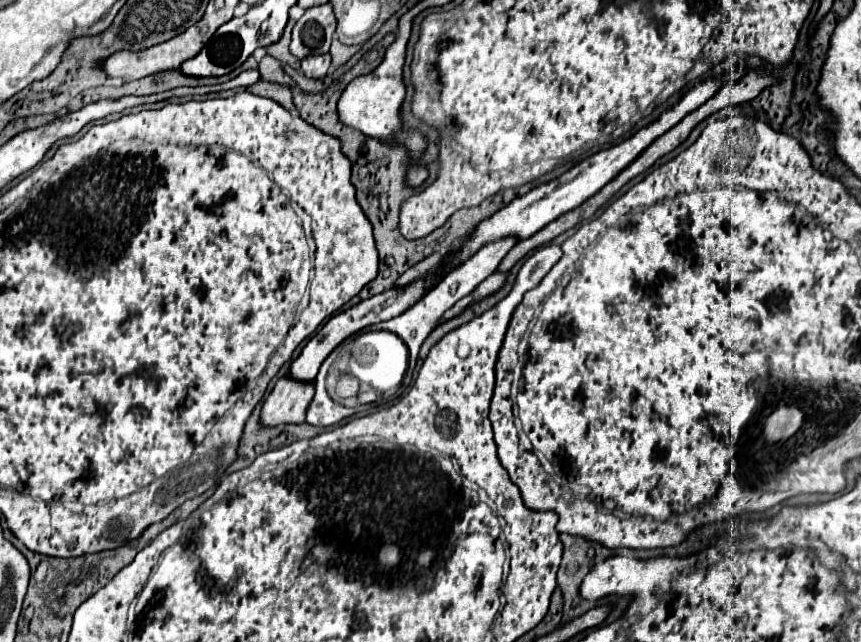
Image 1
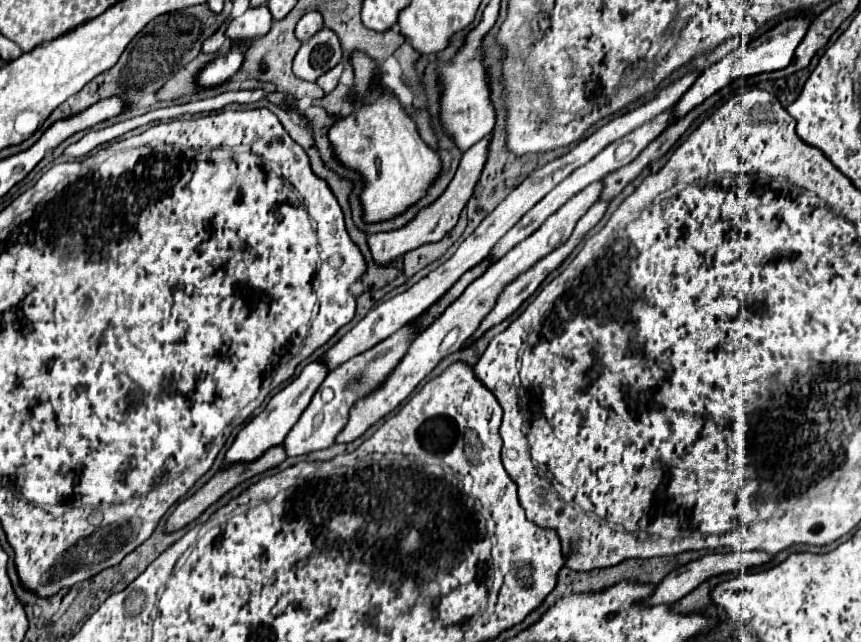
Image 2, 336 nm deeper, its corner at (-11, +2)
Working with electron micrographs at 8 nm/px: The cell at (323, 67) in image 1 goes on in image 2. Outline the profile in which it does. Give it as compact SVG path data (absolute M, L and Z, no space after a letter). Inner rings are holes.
M338 63L334 69L330 69L330 71L326 71L324 75L320 75L318 77L318 85L324 89L324 93L330 93L336 85L338 85L338 81L340 81L340 75L342 75L342 69L344 69L344 65L342 63Z

